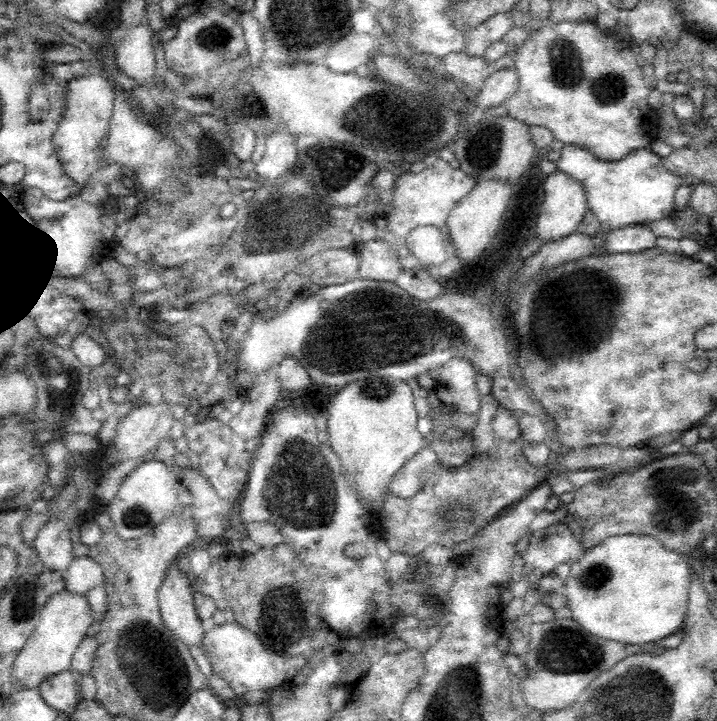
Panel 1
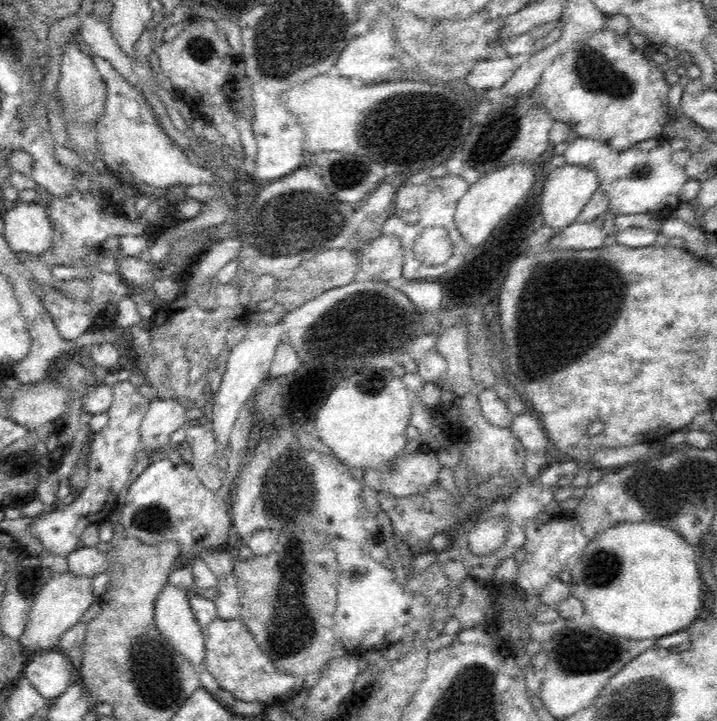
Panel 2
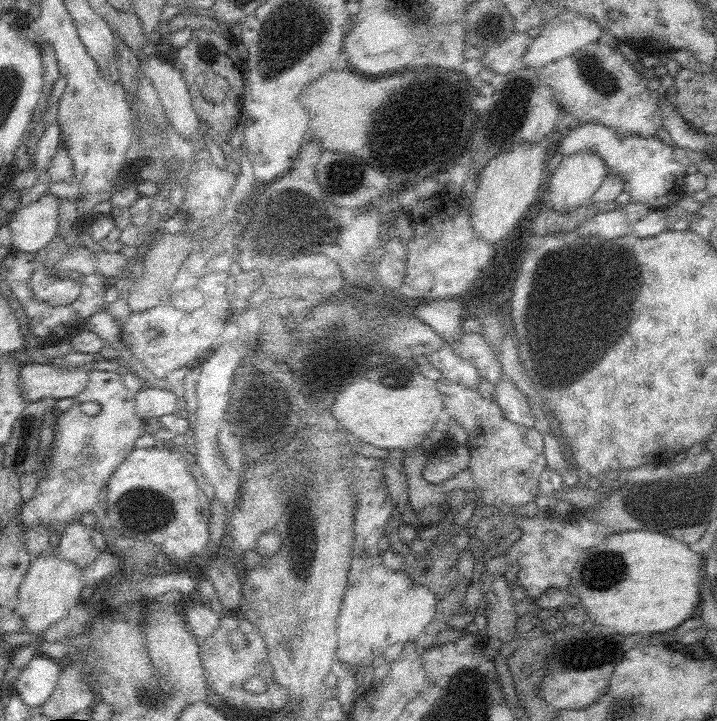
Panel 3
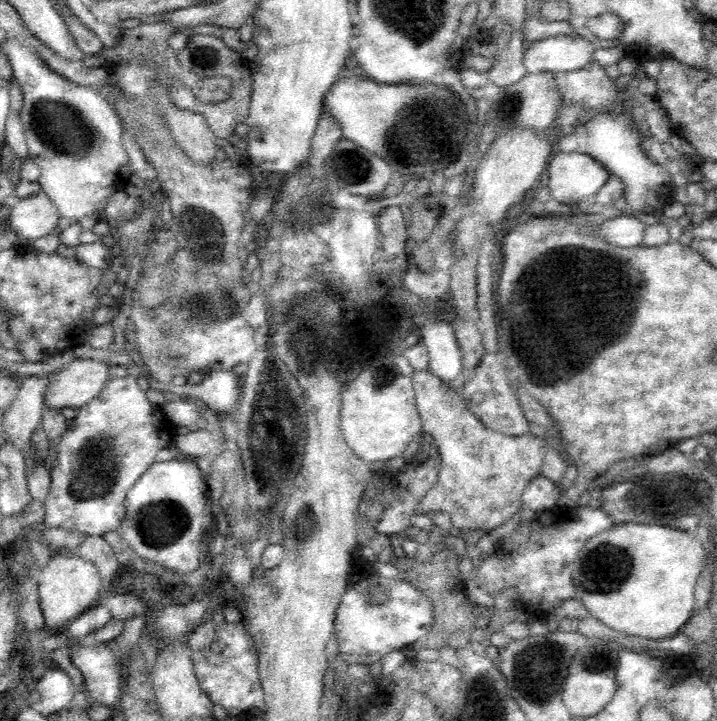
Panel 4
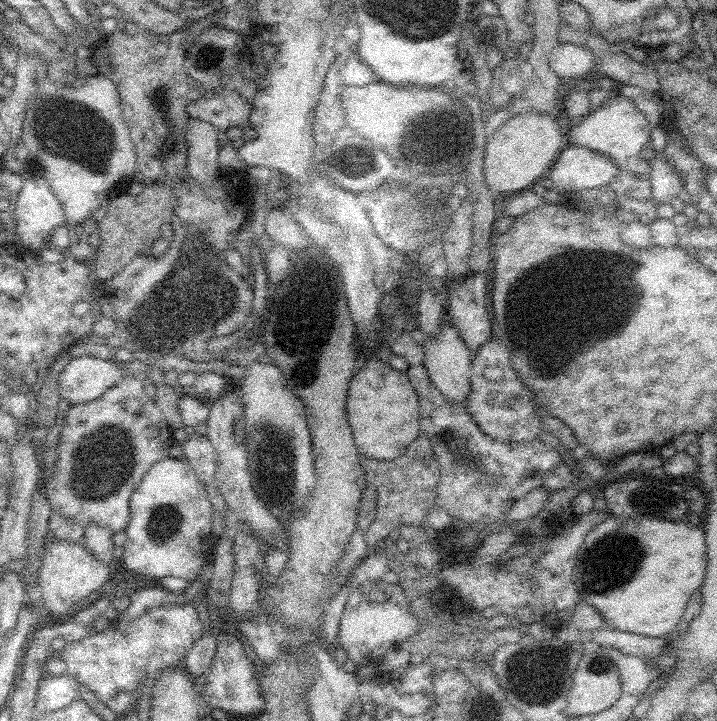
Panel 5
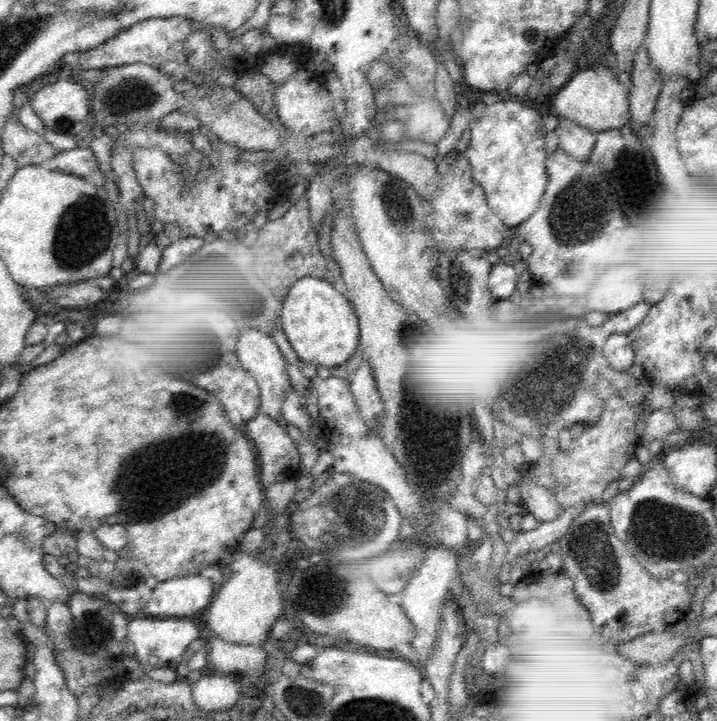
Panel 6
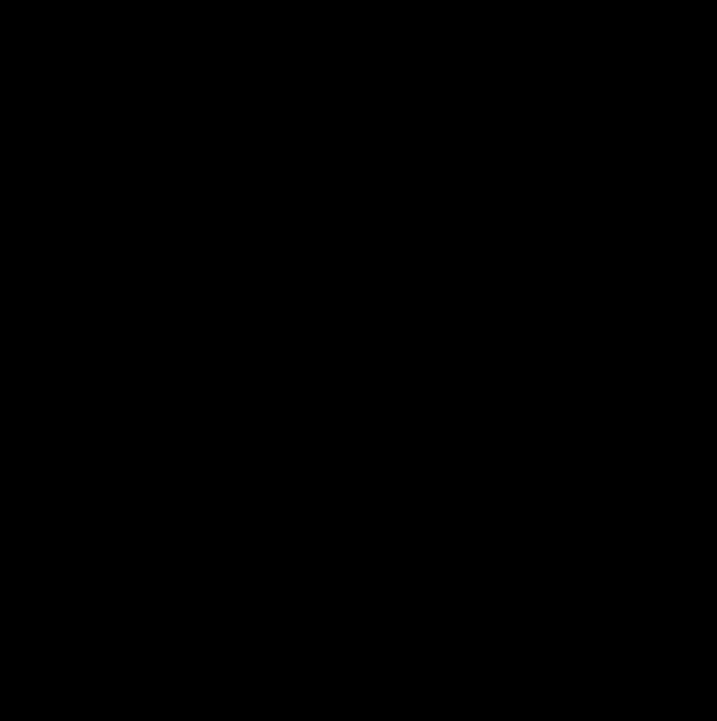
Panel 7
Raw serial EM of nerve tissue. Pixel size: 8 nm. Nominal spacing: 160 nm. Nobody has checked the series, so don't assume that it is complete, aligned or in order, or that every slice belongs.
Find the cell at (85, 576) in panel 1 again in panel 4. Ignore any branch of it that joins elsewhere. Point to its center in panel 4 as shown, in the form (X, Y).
(95, 549)

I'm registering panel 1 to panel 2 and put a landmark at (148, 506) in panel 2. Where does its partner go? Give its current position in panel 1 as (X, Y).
(145, 507)

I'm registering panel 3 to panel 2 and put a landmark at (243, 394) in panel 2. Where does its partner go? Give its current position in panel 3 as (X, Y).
(232, 386)

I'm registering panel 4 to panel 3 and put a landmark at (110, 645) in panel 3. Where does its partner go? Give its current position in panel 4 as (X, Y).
(122, 652)

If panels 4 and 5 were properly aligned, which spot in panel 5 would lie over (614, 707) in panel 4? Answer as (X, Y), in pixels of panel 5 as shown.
(614, 707)

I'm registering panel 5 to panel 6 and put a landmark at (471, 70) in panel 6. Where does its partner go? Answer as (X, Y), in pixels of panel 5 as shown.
(191, 613)

